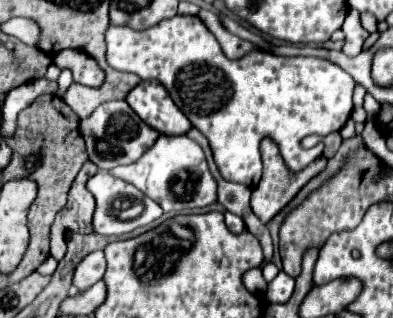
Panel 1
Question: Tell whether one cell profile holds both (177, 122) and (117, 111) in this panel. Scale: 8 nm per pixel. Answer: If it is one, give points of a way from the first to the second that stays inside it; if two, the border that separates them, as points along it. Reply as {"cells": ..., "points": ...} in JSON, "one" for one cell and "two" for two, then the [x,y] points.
{"cells":"two","points":[[125,100],[142,119],[142,122],[160,132],[161,135]]}

